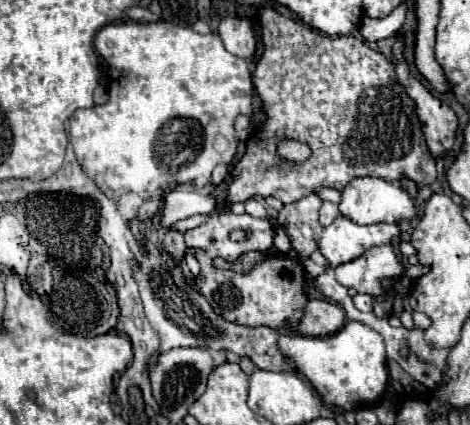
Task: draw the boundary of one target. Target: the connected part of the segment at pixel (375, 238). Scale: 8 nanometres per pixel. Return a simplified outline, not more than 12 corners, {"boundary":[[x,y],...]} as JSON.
{"boundary":[[339,215],[319,249],[337,267],[373,245],[389,243],[399,225],[357,225]]}

